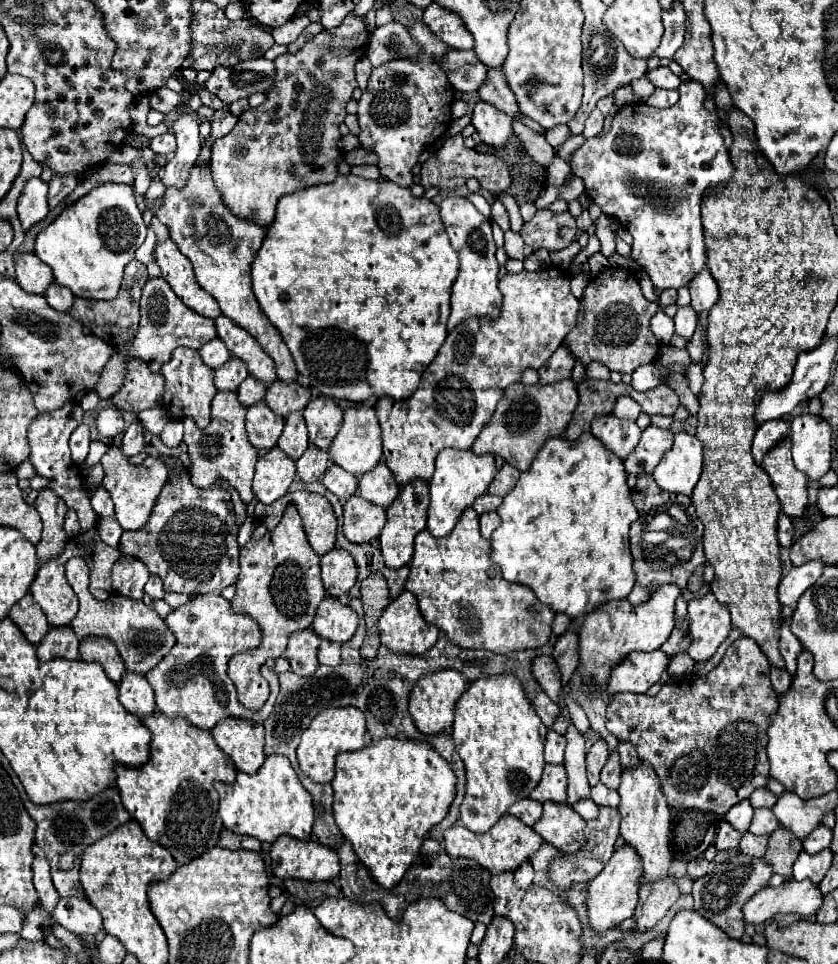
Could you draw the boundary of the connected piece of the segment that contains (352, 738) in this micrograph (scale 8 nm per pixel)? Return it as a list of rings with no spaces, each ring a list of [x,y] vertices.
[[[343,706],[343,708],[327,708],[319,712],[309,728],[301,736],[301,744],[297,748],[299,768],[313,782],[331,782],[335,776],[335,756],[345,750],[359,750],[365,746],[365,716],[359,708]]]

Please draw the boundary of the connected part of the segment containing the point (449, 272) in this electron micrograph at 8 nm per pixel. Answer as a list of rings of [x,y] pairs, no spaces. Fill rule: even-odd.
[[[347,174],[347,176],[337,176],[337,180],[333,180],[331,184],[315,184],[285,194],[279,200],[277,216],[273,224],[267,228],[267,236],[251,264],[251,278],[253,278],[253,292],[259,300],[261,310],[271,320],[271,324],[281,332],[281,338],[289,346],[297,372],[303,376],[303,380],[323,396],[347,398],[351,402],[375,402],[381,396],[405,400],[419,386],[423,368],[431,364],[431,360],[435,358],[447,336],[445,324],[449,316],[449,296],[451,296],[451,286],[457,278],[457,270],[459,270],[459,258],[457,252],[451,248],[451,242],[439,218],[437,204],[433,204],[427,198],[415,198],[411,196],[409,188],[399,188],[397,184],[391,184],[387,180],[381,178],[365,180]]]

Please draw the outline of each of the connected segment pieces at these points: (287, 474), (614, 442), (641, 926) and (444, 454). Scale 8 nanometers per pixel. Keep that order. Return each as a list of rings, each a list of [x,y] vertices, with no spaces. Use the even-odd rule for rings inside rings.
[[[275,446],[257,460],[253,478],[255,498],[263,504],[271,504],[287,492],[293,480],[295,480],[295,460],[287,456],[279,446]]]
[[[613,414],[609,416],[595,416],[591,422],[591,432],[595,438],[599,438],[611,452],[615,452],[619,458],[627,458],[629,452],[639,442],[641,430],[631,420],[621,420]]]
[[[661,880],[661,884],[649,884],[647,888],[641,888],[639,902],[633,914],[635,926],[631,930],[635,934],[643,934],[655,928],[679,896],[679,888],[671,880]]]
[[[457,448],[441,450],[435,460],[435,474],[429,480],[429,490],[431,490],[429,520],[427,520],[429,532],[437,538],[447,536],[453,530],[455,522],[459,520],[461,512],[487,490],[489,482],[495,478],[495,472],[497,468],[495,468],[493,454],[477,456],[471,450],[457,450]]]

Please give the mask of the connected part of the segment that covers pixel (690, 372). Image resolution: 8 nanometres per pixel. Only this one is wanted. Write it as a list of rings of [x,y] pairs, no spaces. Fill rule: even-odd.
[[[691,364],[687,368],[687,378],[689,378],[689,388],[691,392],[699,398],[701,386],[703,386],[703,366],[701,364]]]

